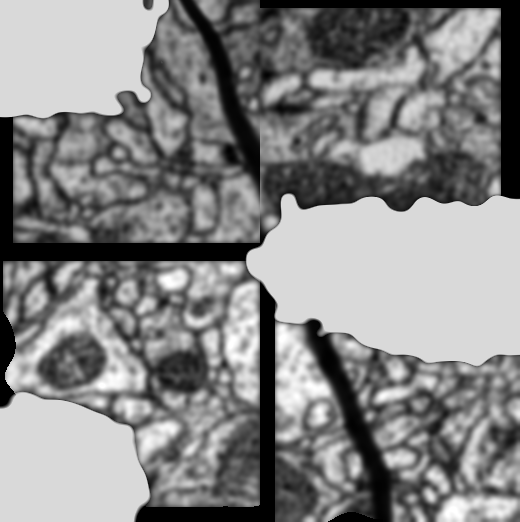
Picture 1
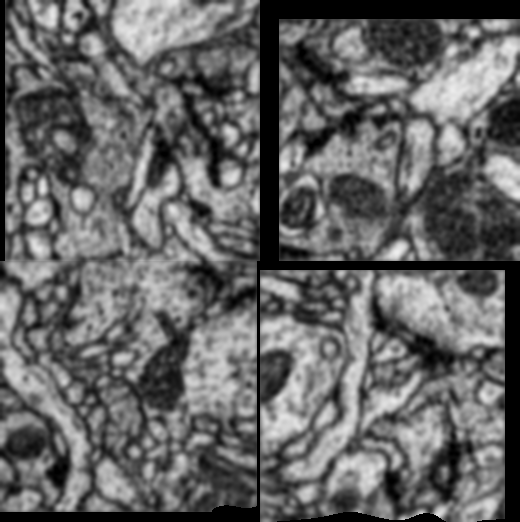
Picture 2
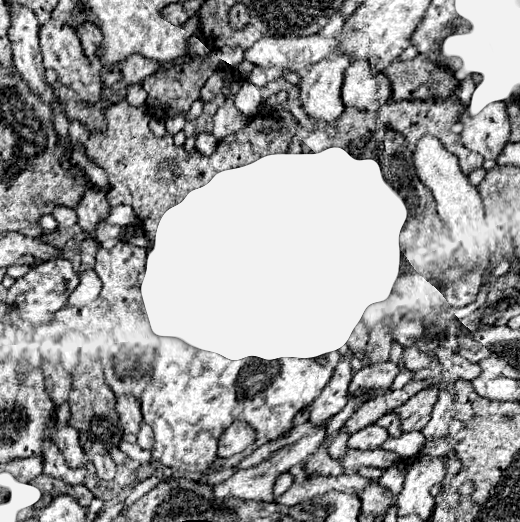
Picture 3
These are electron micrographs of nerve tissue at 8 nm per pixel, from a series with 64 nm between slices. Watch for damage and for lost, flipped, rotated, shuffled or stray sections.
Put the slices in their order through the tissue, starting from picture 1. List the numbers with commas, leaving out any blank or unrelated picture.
1, 3, 2

